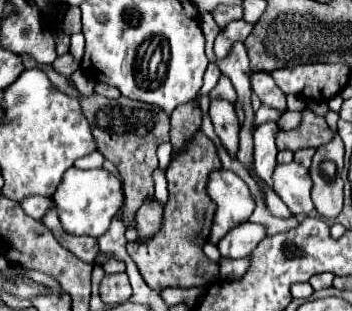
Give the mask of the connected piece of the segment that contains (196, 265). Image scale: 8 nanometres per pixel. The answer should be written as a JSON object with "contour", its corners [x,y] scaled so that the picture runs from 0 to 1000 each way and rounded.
{"contour":[[[560,424],[531,482],[503,502],[474,540],[480,579],[480,643],[469,656],[469,707],[440,765],[412,785],[361,785],[361,810],[389,849],[406,900],[435,926],[457,932],[469,920],[491,926],[582,926],[622,894],[622,849],[594,842],[577,817],[577,785],[588,778],[605,695],[616,662],[588,624],[588,592],[599,553],[622,547],[628,521],[616,508],[605,457]]]}

